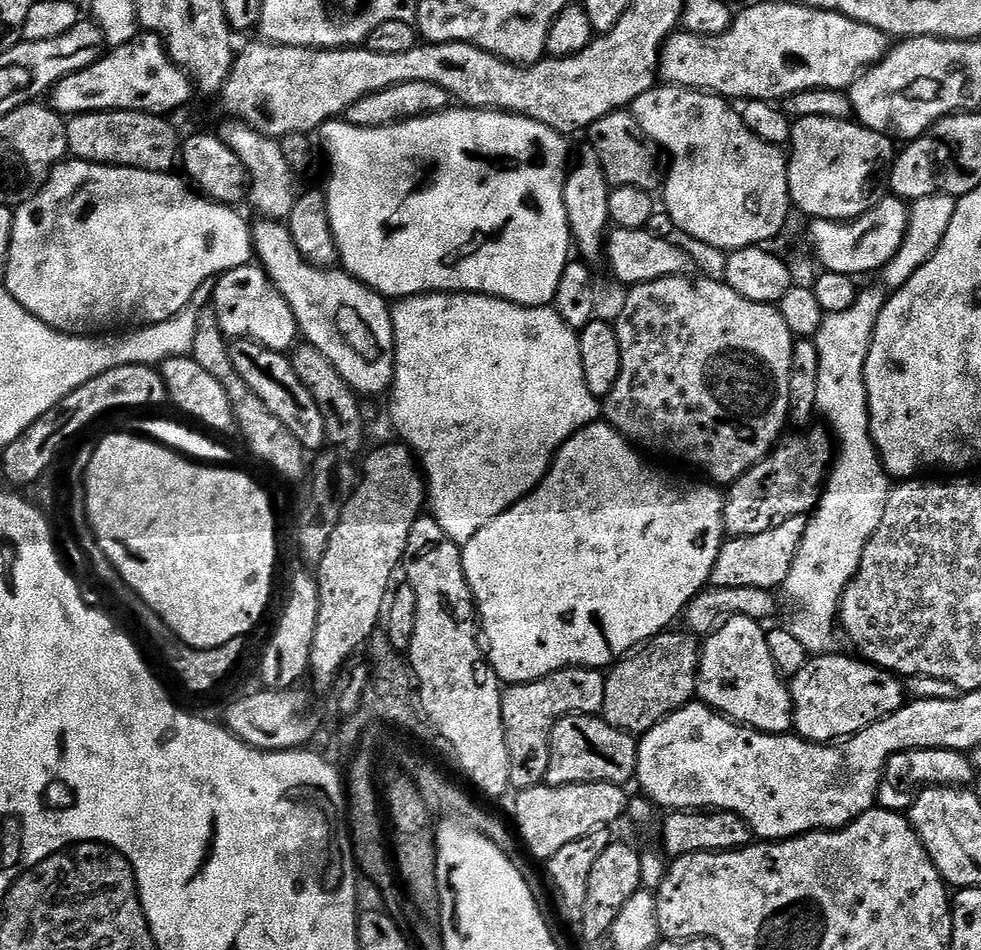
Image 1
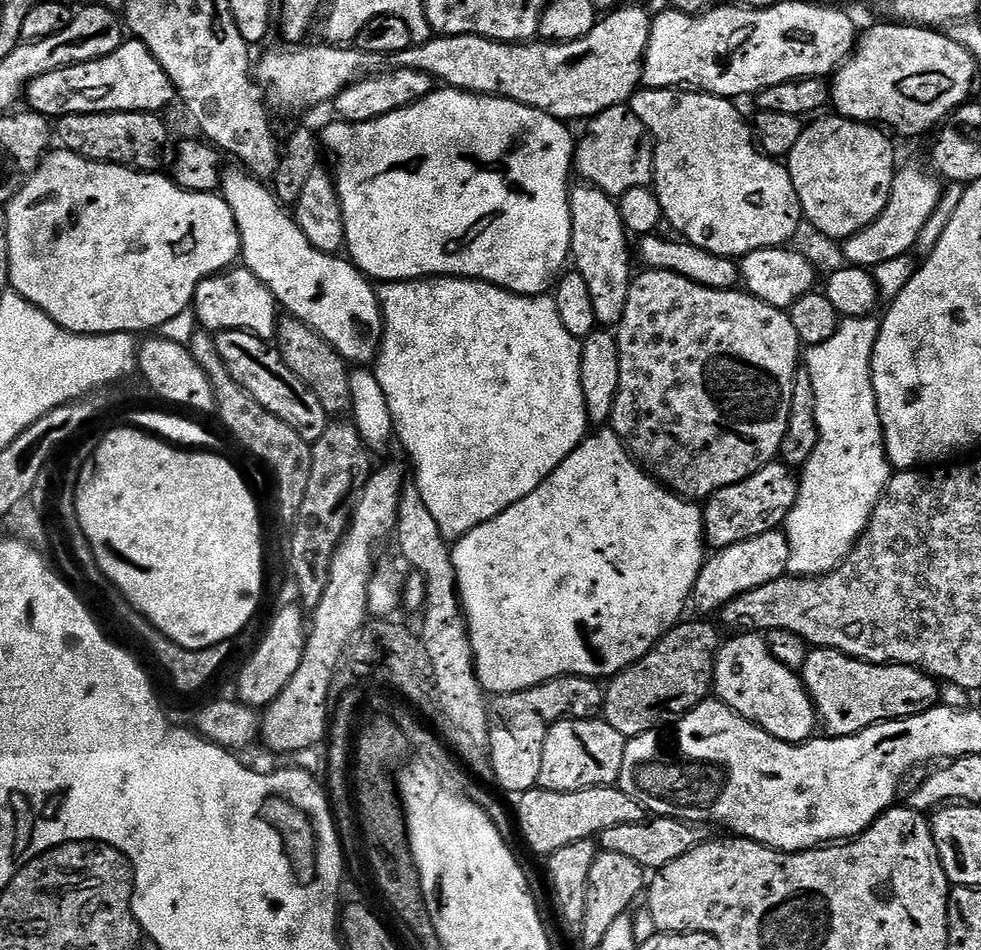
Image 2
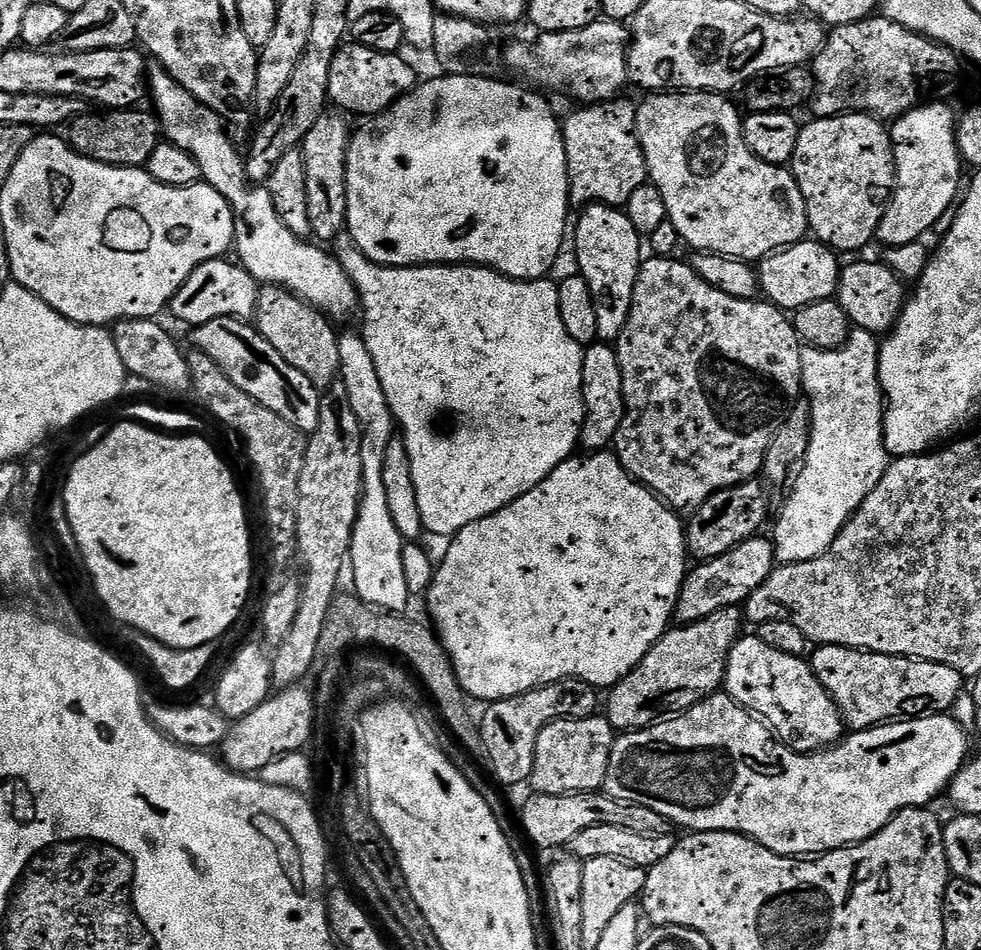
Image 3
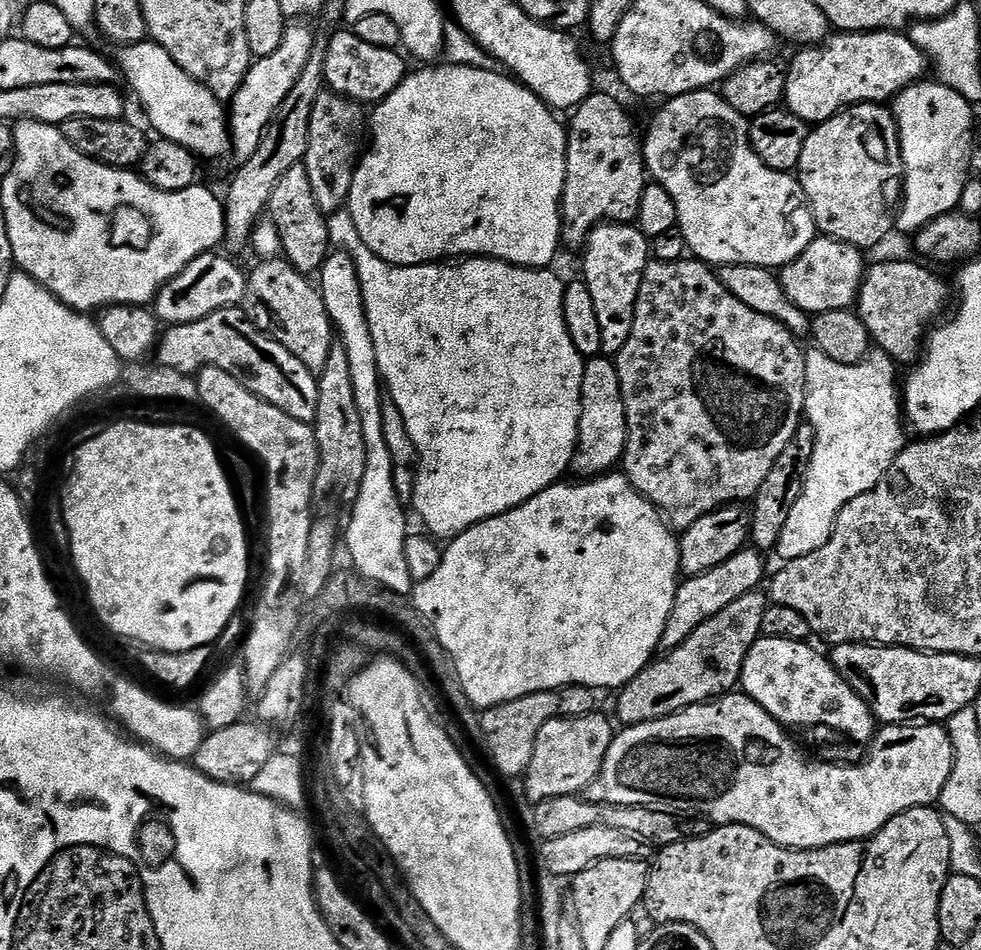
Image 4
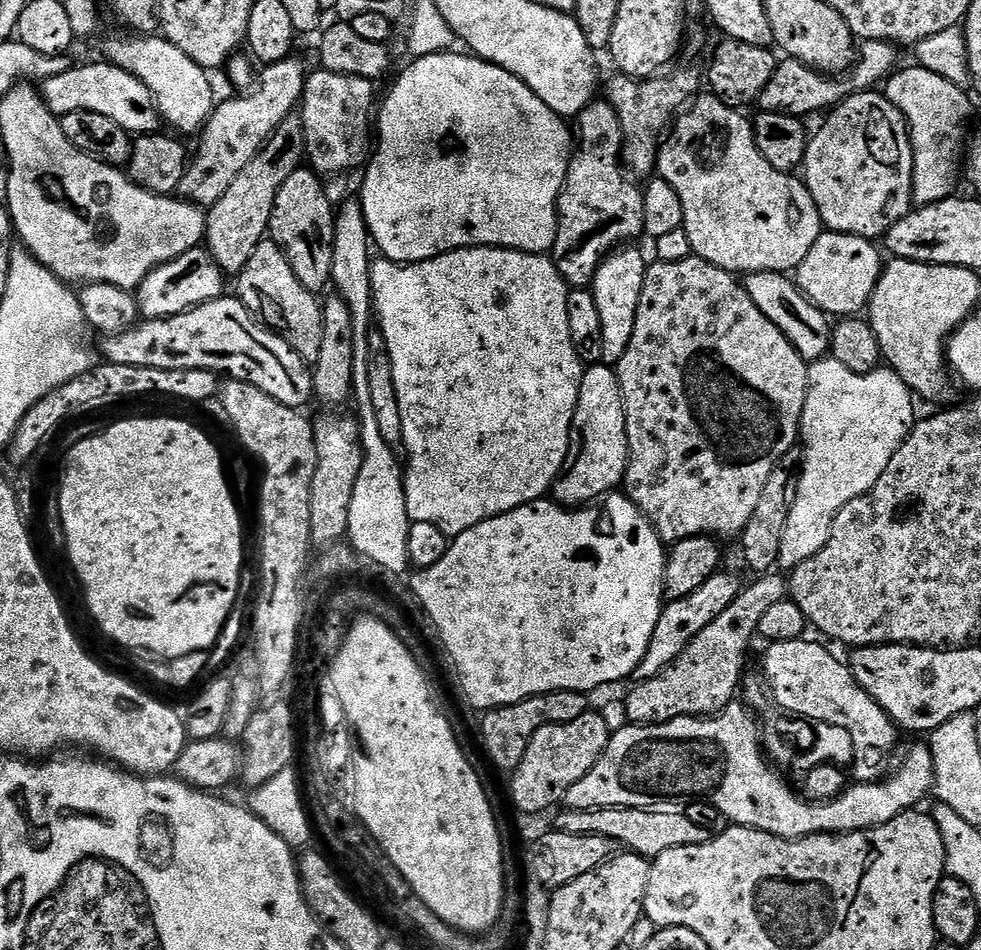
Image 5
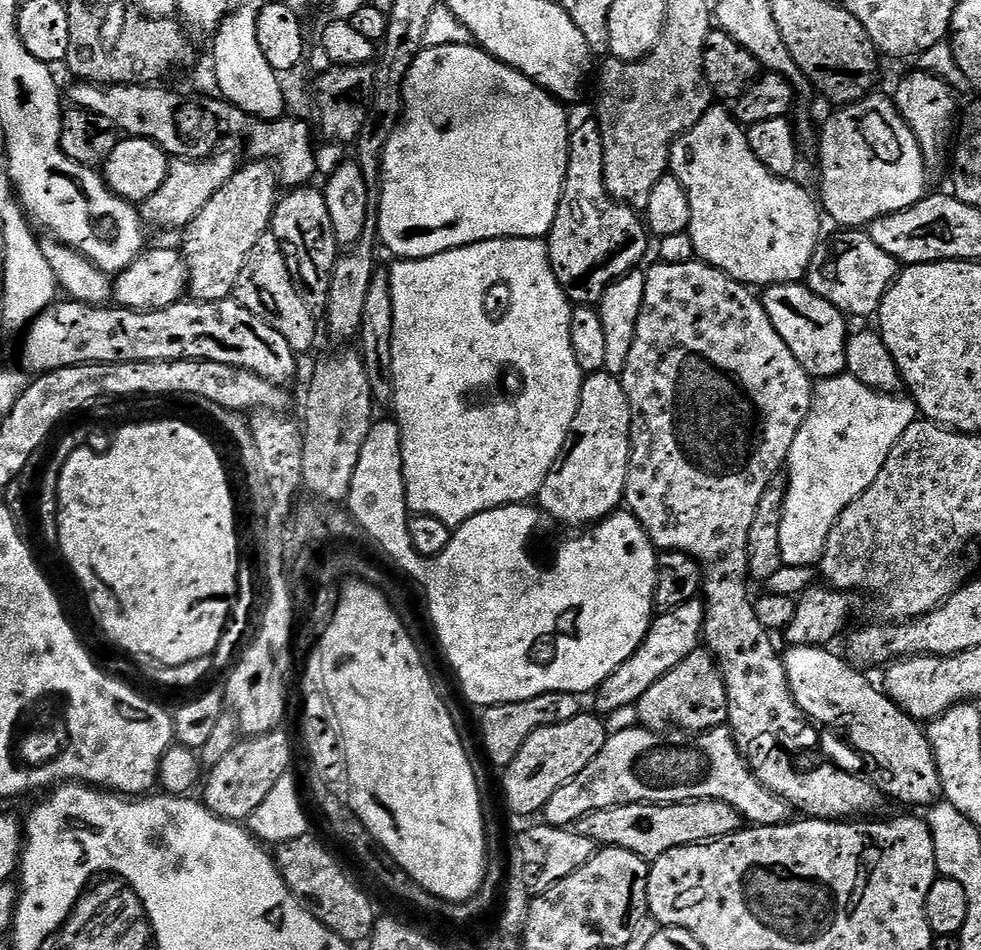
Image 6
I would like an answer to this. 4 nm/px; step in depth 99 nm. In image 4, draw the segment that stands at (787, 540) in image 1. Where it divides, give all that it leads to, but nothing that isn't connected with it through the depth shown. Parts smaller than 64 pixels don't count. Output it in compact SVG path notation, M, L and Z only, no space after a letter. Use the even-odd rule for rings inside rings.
M741 550L738 554L726 558L722 566L714 566L714 570L706 570L697 576L687 577L677 587L676 601L664 627L663 647L665 649L677 648L691 632L698 630L698 626L702 626L702 622L714 618L718 610L742 598L742 594L757 591L761 587L760 579L764 576L763 559L765 560L765 557L759 551Z

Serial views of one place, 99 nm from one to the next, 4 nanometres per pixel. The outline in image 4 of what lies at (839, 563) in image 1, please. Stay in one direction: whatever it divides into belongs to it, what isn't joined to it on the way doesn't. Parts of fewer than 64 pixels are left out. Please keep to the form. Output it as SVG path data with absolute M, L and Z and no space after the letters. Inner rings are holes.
M878 347L857 364L834 362L834 358L815 350L809 351L804 361L804 416L814 426L816 441L804 475L804 489L774 549L784 562L814 554L814 550L826 546L840 511L881 480L906 443L897 361Z

